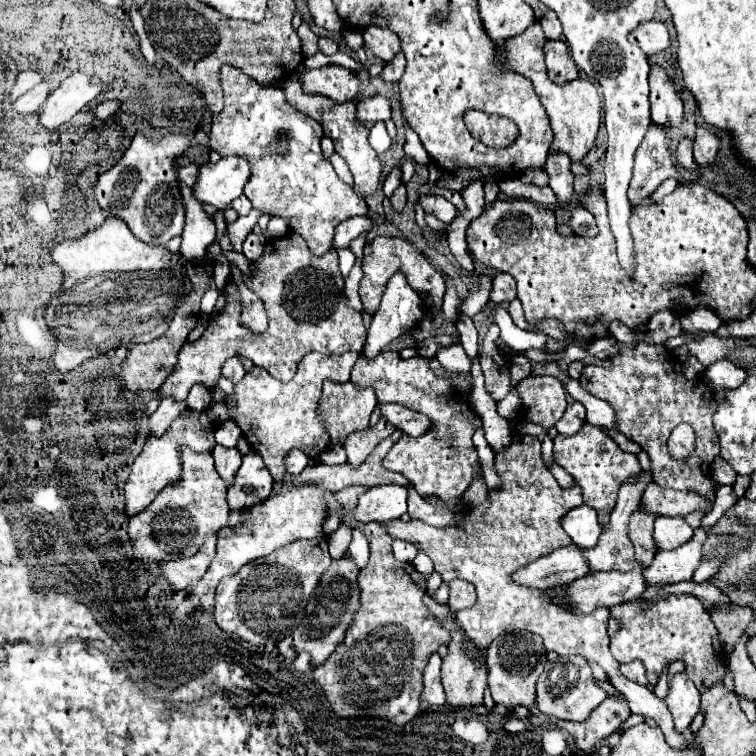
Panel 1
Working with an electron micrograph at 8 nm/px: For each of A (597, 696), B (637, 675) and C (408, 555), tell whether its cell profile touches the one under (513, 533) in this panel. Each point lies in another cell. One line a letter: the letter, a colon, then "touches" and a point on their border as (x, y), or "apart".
A: touches (575, 654)
B: touches (628, 678)
C: touches (408, 541)

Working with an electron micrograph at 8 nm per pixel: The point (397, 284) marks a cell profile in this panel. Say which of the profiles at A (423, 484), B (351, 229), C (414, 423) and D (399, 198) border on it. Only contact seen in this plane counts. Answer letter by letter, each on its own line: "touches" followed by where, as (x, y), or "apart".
A: touches (372, 358)
B: apart
C: apart
D: apart

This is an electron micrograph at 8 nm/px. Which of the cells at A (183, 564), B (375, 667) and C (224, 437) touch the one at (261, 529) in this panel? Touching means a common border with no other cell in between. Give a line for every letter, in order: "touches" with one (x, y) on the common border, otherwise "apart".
A: touches (208, 565)
B: touches (339, 506)
C: apart

